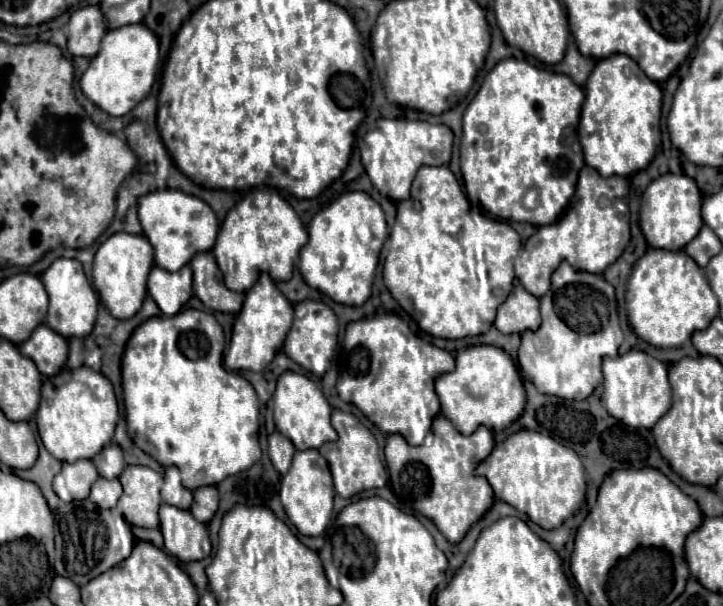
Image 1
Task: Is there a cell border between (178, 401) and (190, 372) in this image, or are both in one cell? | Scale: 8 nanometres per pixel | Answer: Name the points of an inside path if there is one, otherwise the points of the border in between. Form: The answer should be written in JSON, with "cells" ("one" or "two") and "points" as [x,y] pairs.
{"cells":"one","points":[[192,387]]}

